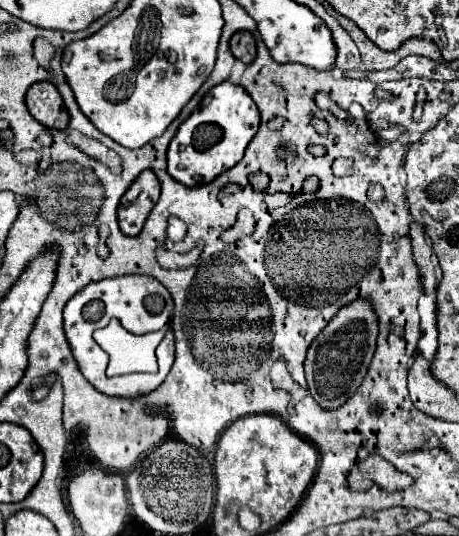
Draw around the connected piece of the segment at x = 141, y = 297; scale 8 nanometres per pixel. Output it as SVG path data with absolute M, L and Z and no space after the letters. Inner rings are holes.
M121 276L121 278L105 278L99 282L93 282L85 286L81 292L77 292L65 306L63 310L63 328L65 336L69 342L69 348L73 352L73 358L77 360L77 366L81 374L87 378L87 382L103 392L105 396L113 398L139 398L163 384L167 378L173 360L175 360L175 340L173 336L165 336L161 342L161 350L157 350L157 362L159 362L159 372L157 374L125 374L125 376L115 376L107 378L105 368L109 362L109 356L95 344L93 332L97 328L103 328L109 324L111 318L117 318L125 330L141 330L141 334L161 330L169 324L173 316L173 300L167 288L151 278L151 276Z

